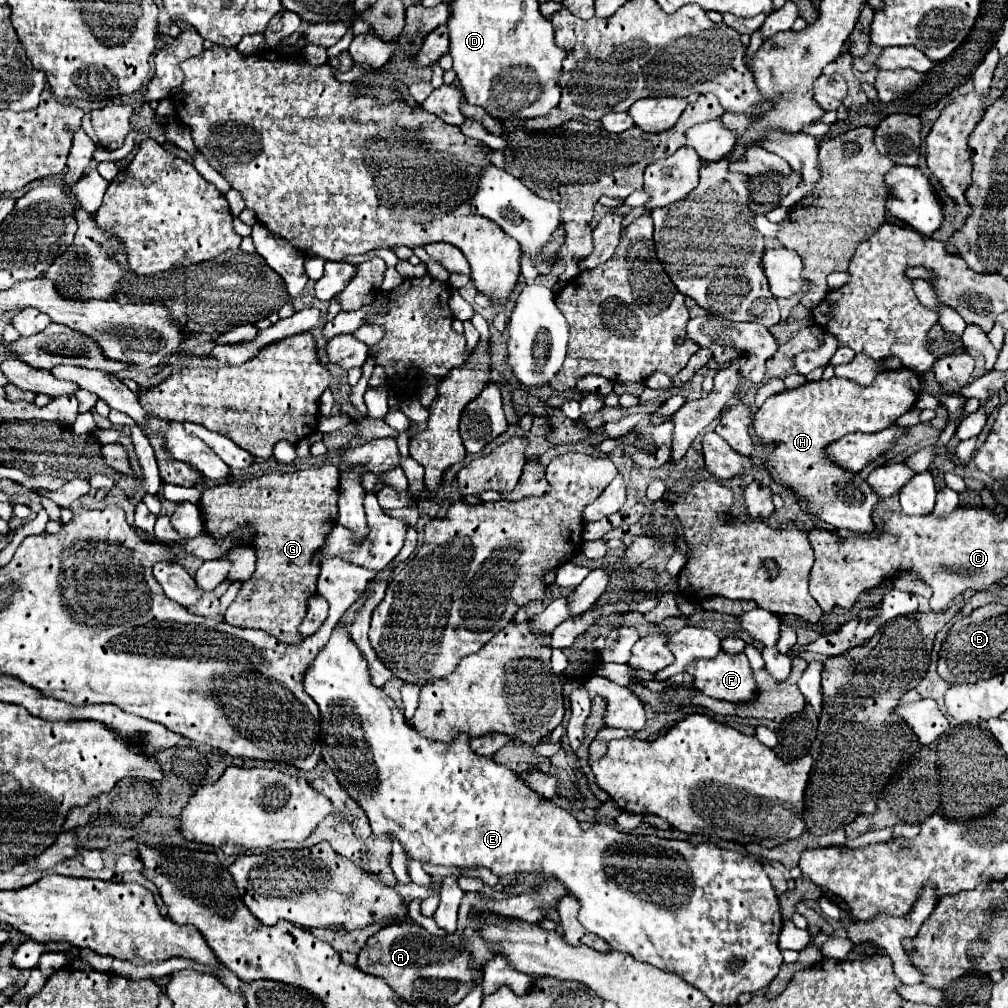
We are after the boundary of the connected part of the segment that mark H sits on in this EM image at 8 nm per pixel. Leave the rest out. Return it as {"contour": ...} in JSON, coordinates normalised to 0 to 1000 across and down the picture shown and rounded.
{"contour":[[[893,364],[889,370],[873,370],[865,382],[853,382],[845,376],[831,376],[825,374],[821,378],[813,376],[810,380],[798,380],[796,384],[776,388],[772,392],[766,392],[760,396],[760,400],[750,408],[746,428],[750,434],[756,436],[758,447],[758,463],[768,479],[772,479],[778,485],[784,485],[792,497],[792,501],[798,501],[802,509],[815,515],[817,519],[827,521],[829,525],[843,525],[847,529],[863,529],[867,525],[865,519],[865,507],[869,503],[869,491],[863,489],[863,481],[857,475],[851,475],[851,469],[831,465],[819,451],[819,443],[831,436],[835,436],[839,430],[855,428],[855,430],[869,430],[875,428],[891,418],[893,412],[905,406],[915,386],[913,372],[905,366]]]}

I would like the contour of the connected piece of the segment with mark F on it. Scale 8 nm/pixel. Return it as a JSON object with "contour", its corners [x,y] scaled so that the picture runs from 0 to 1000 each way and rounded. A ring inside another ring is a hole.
{"contour":[[[714,646],[708,654],[692,654],[685,658],[679,666],[687,670],[687,680],[692,686],[714,695],[744,697],[752,686],[738,648],[724,652]]]}

